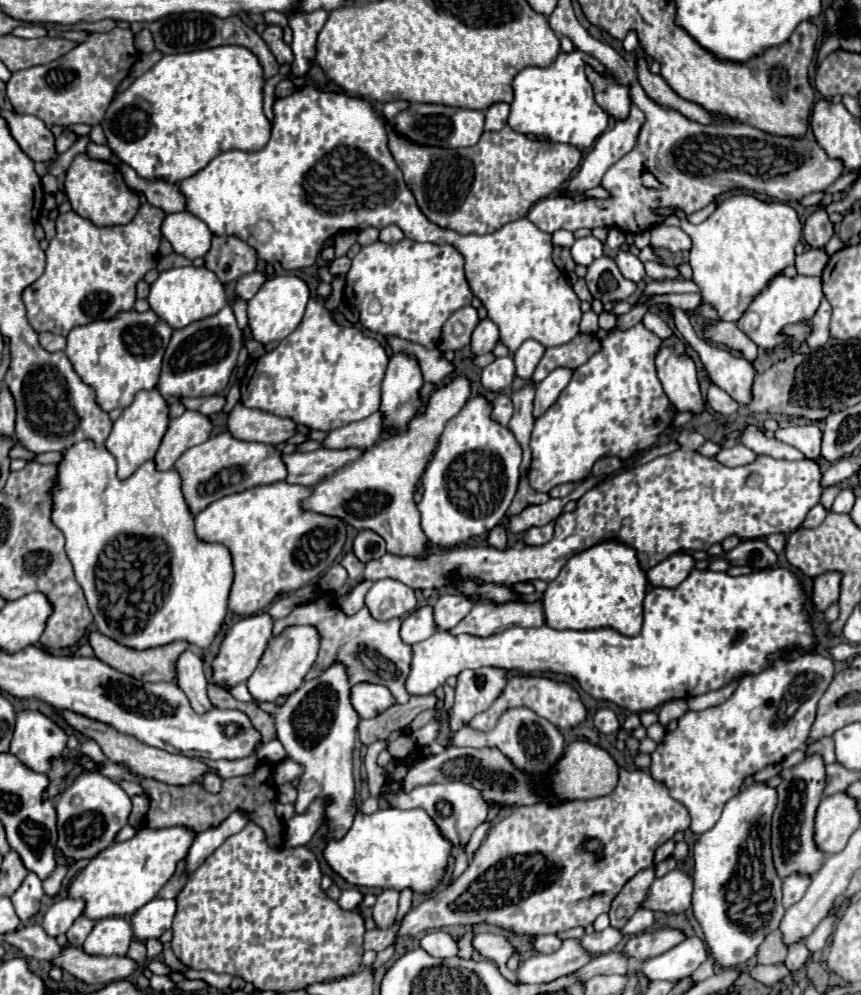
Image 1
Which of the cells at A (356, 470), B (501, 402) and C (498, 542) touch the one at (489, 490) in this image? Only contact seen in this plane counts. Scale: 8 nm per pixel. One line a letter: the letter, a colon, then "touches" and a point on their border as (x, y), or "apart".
A: touches (438, 439)
B: touches (493, 419)
C: touches (494, 527)

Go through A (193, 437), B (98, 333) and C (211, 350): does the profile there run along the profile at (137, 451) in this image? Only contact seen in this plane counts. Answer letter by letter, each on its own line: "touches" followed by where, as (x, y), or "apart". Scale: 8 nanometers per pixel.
A: touches (161, 439)
B: touches (137, 393)
C: touches (160, 392)

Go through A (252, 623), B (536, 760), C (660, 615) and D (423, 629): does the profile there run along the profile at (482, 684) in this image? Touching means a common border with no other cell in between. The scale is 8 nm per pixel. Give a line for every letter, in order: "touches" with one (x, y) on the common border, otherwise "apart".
A: apart
B: touches (460, 728)
C: touches (485, 666)
D: apart

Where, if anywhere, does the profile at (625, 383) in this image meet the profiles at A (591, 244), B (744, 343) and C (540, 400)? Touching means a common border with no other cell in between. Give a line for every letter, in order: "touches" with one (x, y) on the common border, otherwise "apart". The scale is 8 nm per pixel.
A: apart
B: apart
C: touches (559, 395)

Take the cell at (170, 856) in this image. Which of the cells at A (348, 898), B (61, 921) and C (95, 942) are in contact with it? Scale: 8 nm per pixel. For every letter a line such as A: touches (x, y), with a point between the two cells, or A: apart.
A: apart
B: touches (77, 900)
C: touches (109, 917)

